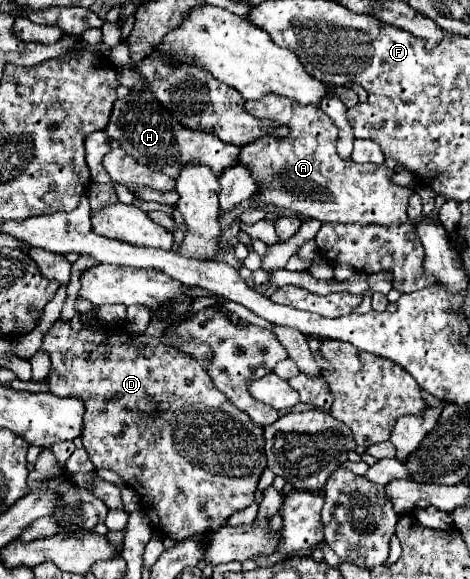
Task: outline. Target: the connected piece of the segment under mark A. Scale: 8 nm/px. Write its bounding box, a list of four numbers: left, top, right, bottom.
[238,94,412,224]

